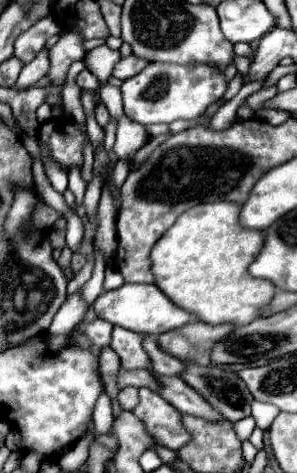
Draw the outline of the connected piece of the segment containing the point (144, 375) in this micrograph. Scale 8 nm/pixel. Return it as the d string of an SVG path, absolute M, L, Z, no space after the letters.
M123 366L117 372L117 386L119 386L119 390L121 388L127 388L127 386L135 386L135 388L147 386L151 390L157 390L159 388L159 384L155 382L155 378L153 378L151 372L141 370L141 368L139 370L125 370Z

